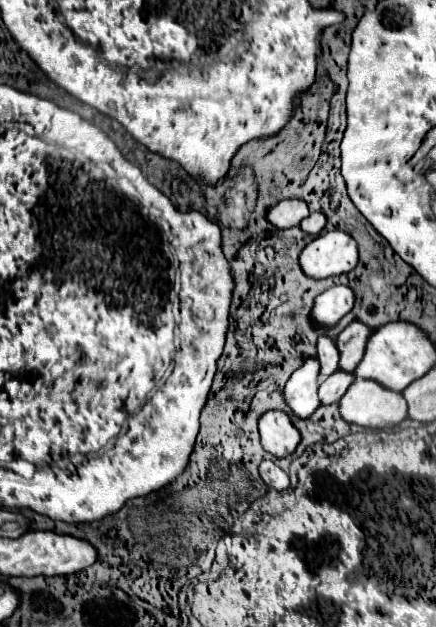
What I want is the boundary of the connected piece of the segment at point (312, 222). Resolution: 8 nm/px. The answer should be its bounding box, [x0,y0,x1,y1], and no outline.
[300,213,326,235]

